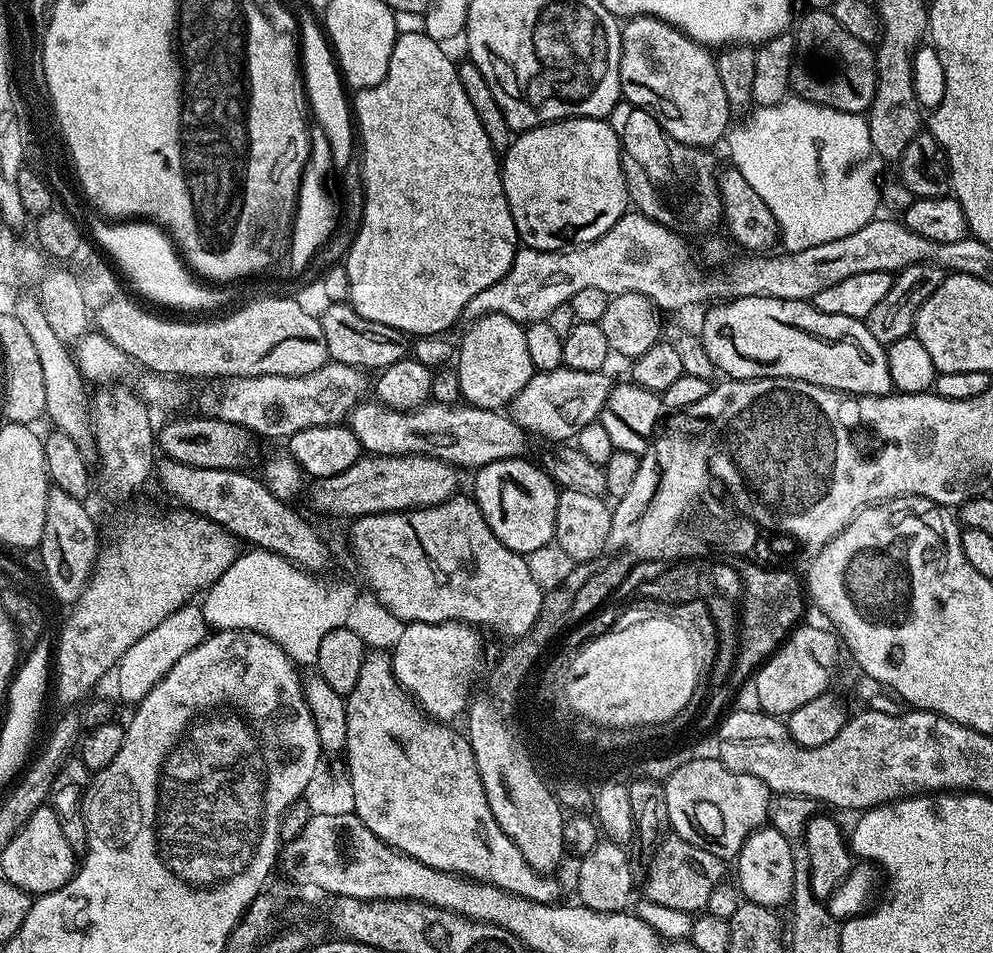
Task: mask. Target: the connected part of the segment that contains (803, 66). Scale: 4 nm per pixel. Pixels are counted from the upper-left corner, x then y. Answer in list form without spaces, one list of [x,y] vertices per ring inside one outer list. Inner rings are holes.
[[[809,9],[805,13],[794,30],[797,57],[792,65],[793,93],[826,108],[865,113],[876,93],[875,51],[839,25],[829,9]]]

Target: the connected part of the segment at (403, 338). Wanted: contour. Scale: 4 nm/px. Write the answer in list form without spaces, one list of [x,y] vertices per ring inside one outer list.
[[[351,303],[329,304],[323,311],[318,319],[322,334],[326,334],[326,350],[335,363],[361,370],[383,370],[409,355],[410,340],[405,333],[394,326],[382,326],[382,322],[370,322],[370,318],[362,318],[353,310]]]

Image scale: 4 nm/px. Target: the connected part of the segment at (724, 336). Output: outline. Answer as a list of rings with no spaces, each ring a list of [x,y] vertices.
[[[747,296],[746,298],[728,298],[723,302],[713,304],[716,305],[705,314],[704,321],[701,322],[700,329],[698,329],[698,335],[700,341],[706,346],[706,354],[710,354],[710,362],[714,362],[717,373],[723,374],[725,377],[733,380],[761,380],[762,378],[777,376],[779,379],[805,380],[808,384],[817,384],[835,392],[847,392],[849,396],[886,396],[893,391],[885,345],[880,344],[878,338],[874,338],[874,334],[870,334],[868,325],[863,320],[846,318],[842,314],[822,314],[822,310],[818,310],[807,300]]]

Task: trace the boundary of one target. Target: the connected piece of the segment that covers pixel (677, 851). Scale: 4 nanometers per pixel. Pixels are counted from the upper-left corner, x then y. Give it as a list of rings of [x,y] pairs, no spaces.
[[[675,834],[661,839],[660,847],[650,857],[649,864],[652,865],[648,868],[648,882],[644,886],[643,895],[660,906],[671,906],[674,910],[682,910],[689,914],[699,913],[711,905],[718,892],[716,887],[724,880],[724,868],[726,868],[725,861],[710,854],[710,850],[702,850],[702,846],[694,846]]]

